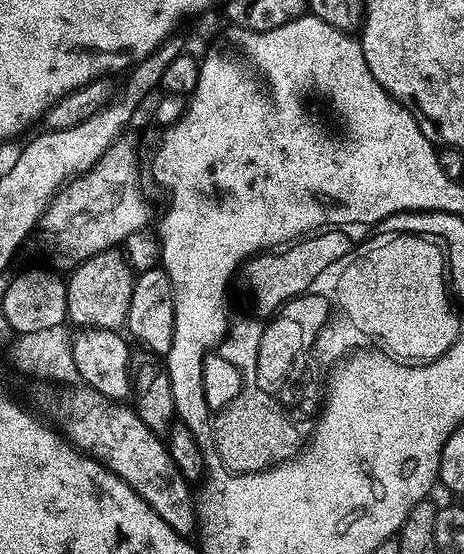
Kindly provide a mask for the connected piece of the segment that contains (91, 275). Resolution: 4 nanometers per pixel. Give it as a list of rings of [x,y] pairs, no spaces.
[[[109,249],[100,251],[90,258],[75,264],[76,272],[67,276],[68,292],[66,305],[68,319],[77,323],[77,328],[98,328],[106,331],[115,331],[123,328],[128,321],[130,297],[134,272],[119,250]]]

